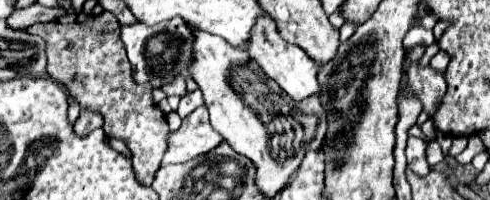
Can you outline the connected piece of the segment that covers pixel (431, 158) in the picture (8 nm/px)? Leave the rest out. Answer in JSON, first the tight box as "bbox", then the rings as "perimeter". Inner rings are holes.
{"bbox":[427,141,445,167],"perimeter":[[[431,141],[431,143],[427,145],[427,161],[429,161],[429,165],[435,167],[435,165],[441,163],[443,159],[445,159],[445,155],[443,155],[439,143],[437,143],[437,141]]]}

